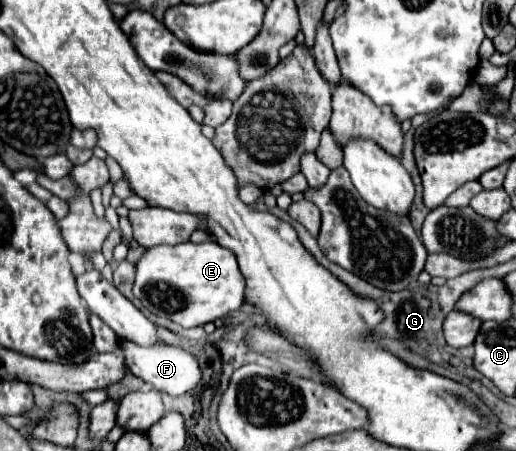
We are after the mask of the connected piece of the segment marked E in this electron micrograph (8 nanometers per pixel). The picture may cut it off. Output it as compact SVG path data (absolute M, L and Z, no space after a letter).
M213 240L201 244L181 242L175 246L159 244L145 250L135 264L133 294L151 314L169 318L183 328L193 328L237 310L245 298L245 278L235 254Z

